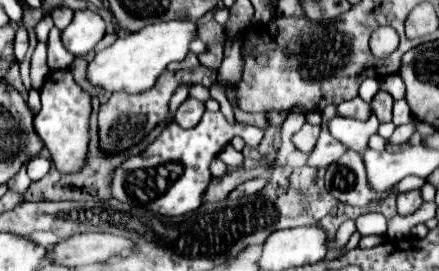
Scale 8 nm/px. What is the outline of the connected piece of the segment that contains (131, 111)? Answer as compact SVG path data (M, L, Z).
M205 66L177 70L177 72L165 70L157 78L157 84L153 88L149 88L149 92L141 92L141 94L117 92L117 94L111 94L111 98L105 104L101 104L101 110L99 110L101 148L107 150L107 152L117 152L117 150L123 150L123 148L129 148L129 146L137 144L145 134L149 134L159 122L163 122L167 118L167 114L169 114L169 100L171 100L175 88L181 82L211 86L211 84L217 82L217 72L209 70Z

